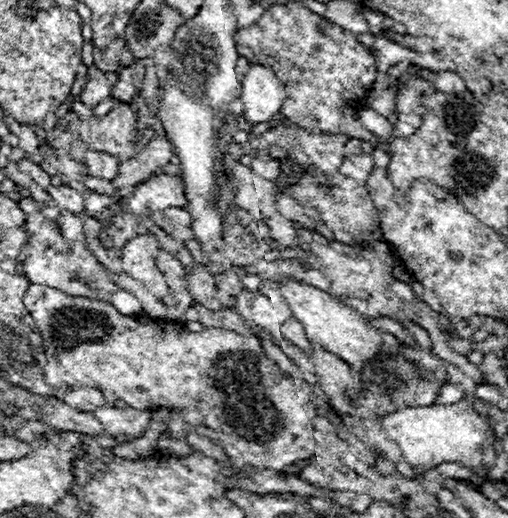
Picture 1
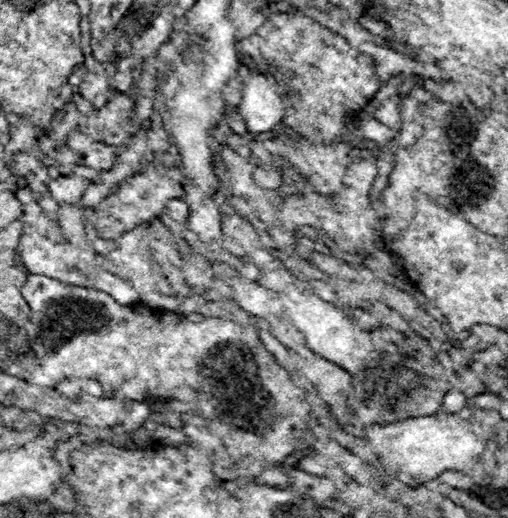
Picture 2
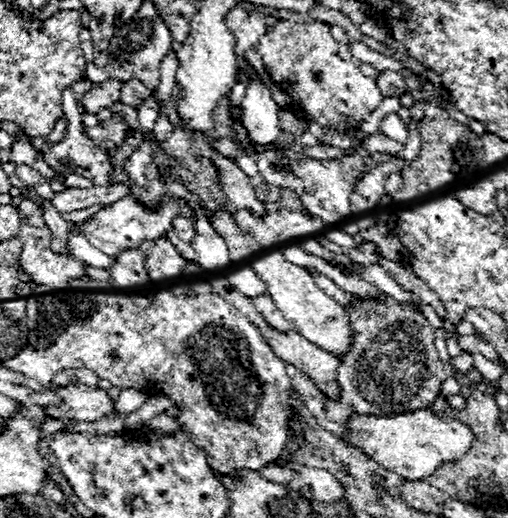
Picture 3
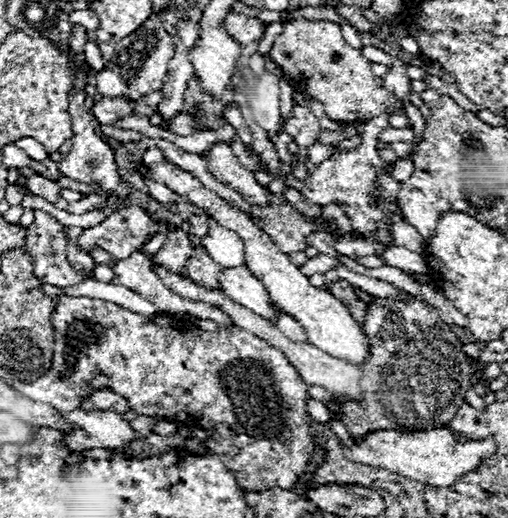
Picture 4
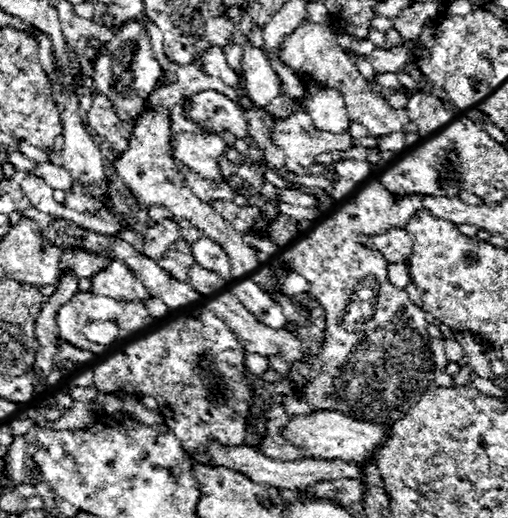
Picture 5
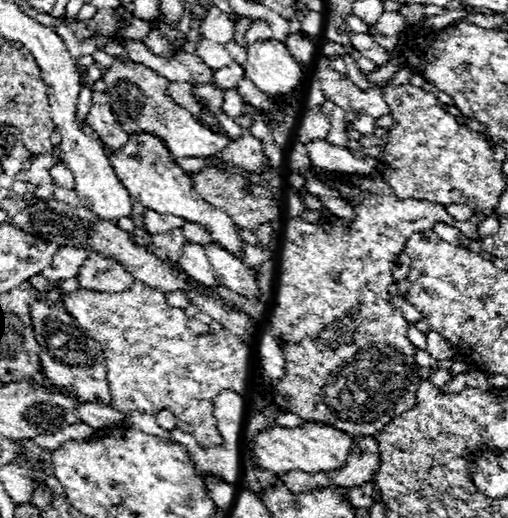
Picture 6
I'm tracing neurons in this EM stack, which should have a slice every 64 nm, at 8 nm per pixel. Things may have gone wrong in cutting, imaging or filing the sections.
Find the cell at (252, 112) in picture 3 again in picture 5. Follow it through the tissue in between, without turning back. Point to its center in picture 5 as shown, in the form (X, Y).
(261, 80)

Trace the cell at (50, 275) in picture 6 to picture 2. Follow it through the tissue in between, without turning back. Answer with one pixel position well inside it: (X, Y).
(140, 199)

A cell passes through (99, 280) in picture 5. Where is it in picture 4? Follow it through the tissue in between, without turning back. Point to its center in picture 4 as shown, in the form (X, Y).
(136, 273)

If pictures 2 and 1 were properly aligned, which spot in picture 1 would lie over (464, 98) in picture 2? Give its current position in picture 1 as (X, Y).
(462, 89)

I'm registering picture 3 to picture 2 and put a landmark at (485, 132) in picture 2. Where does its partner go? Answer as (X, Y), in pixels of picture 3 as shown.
(491, 150)

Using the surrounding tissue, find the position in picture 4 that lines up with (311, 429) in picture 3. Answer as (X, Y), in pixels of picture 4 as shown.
(342, 443)

